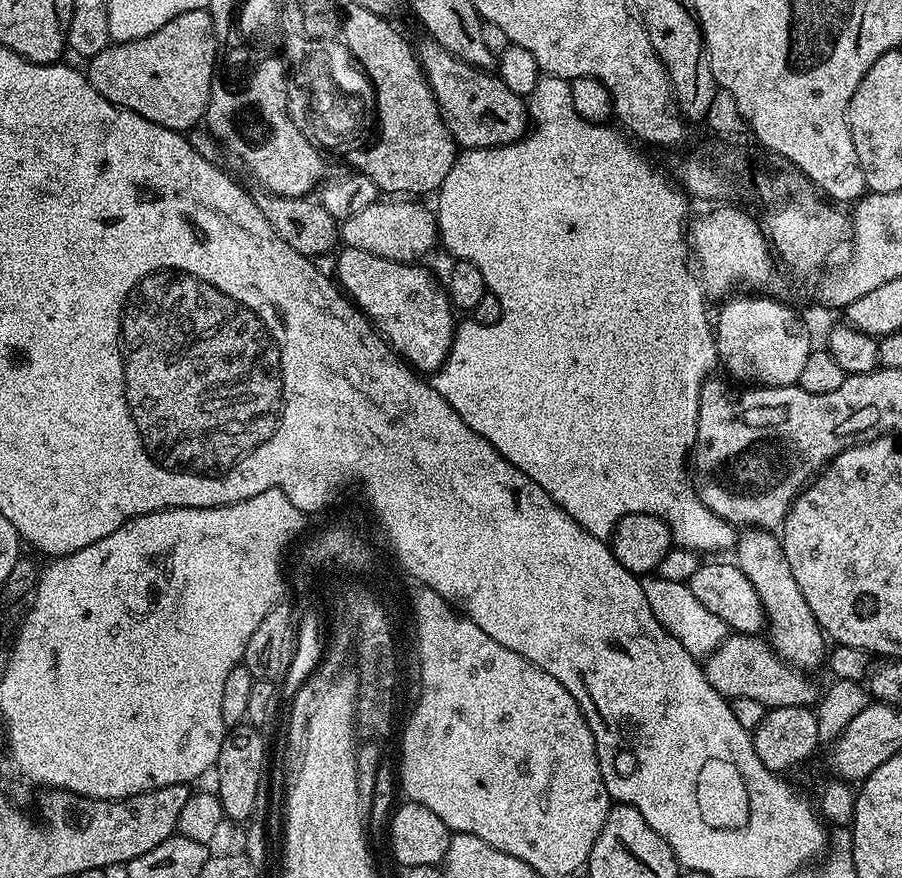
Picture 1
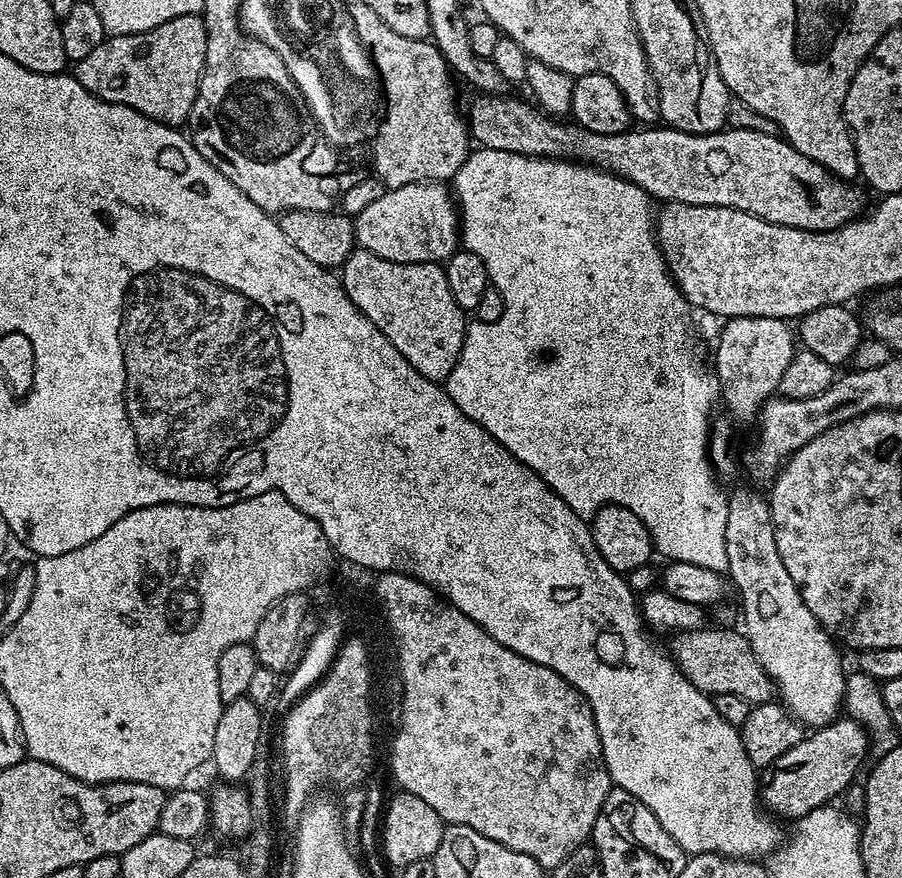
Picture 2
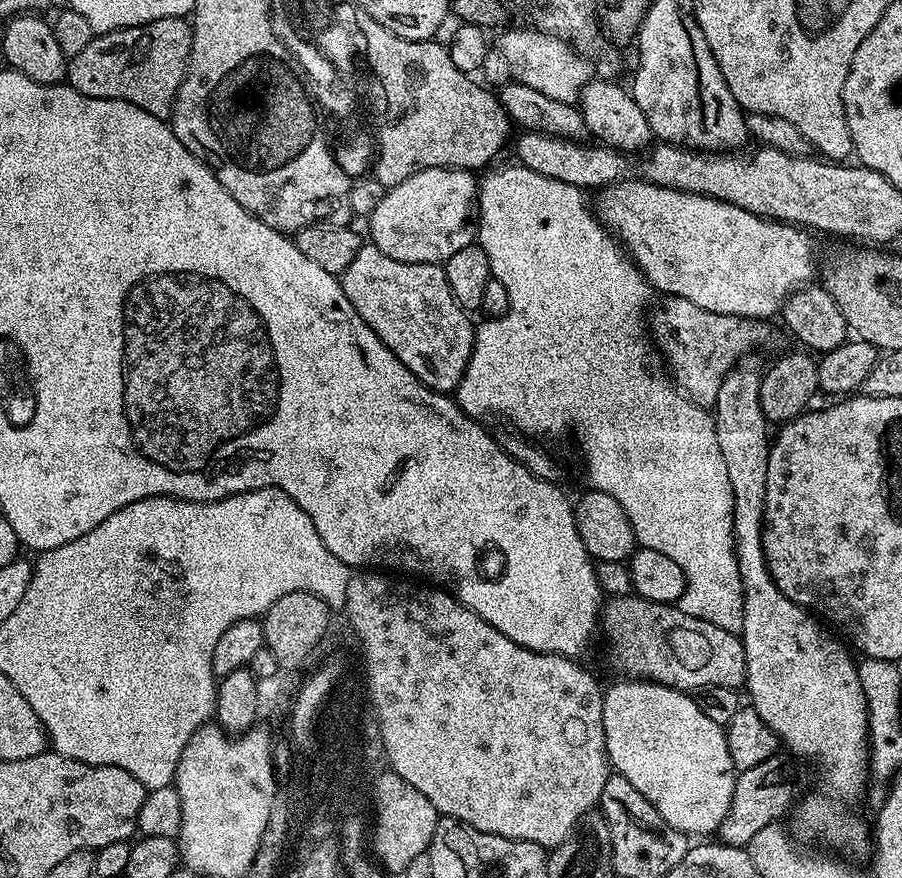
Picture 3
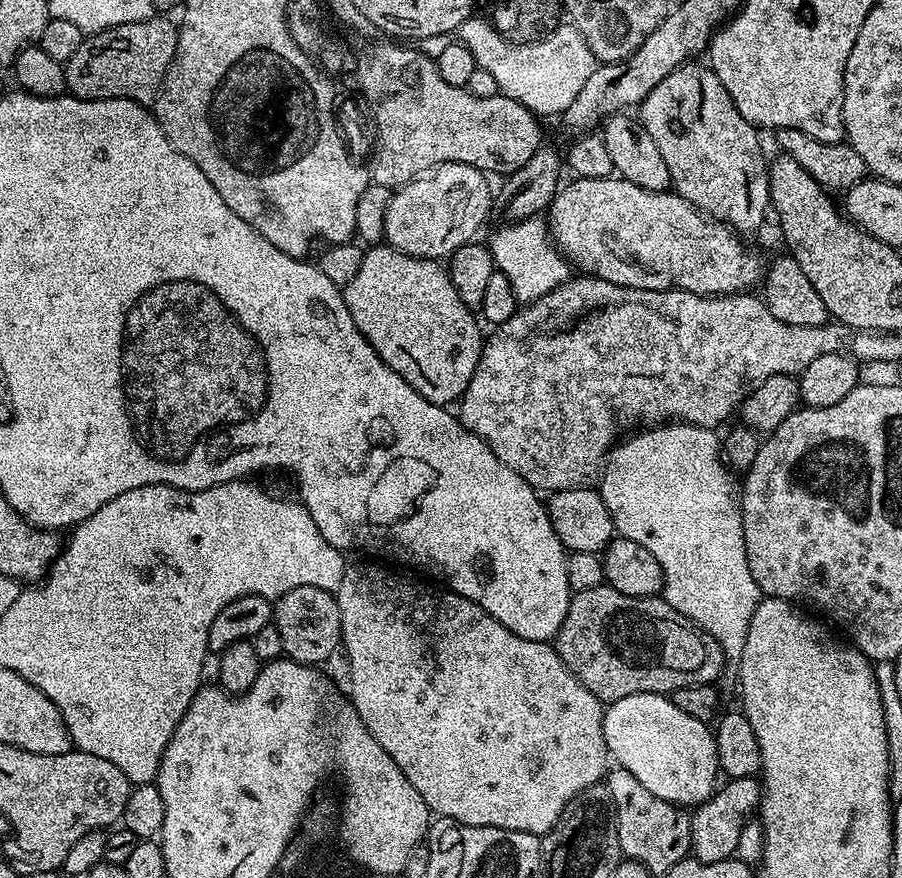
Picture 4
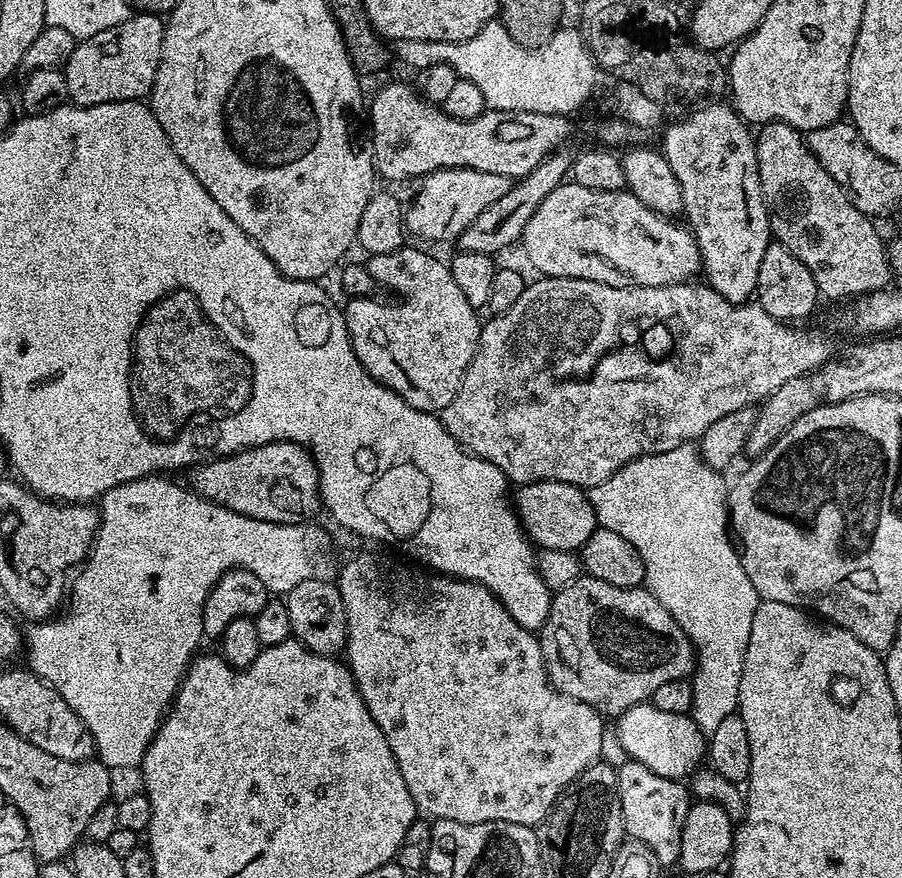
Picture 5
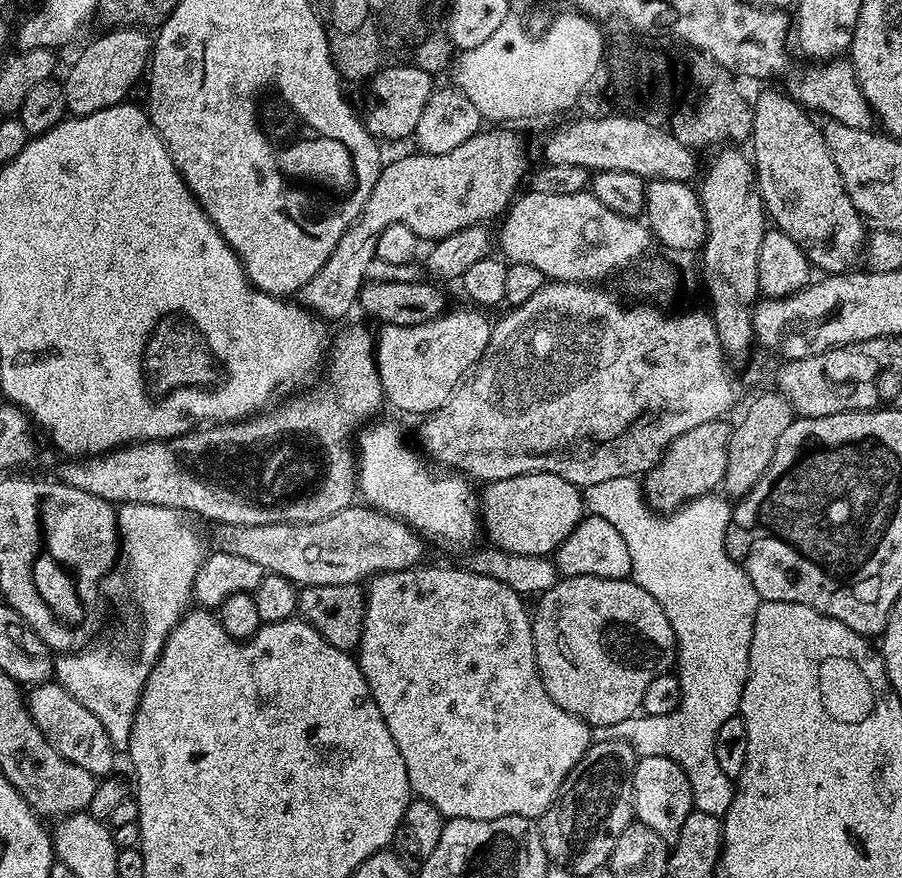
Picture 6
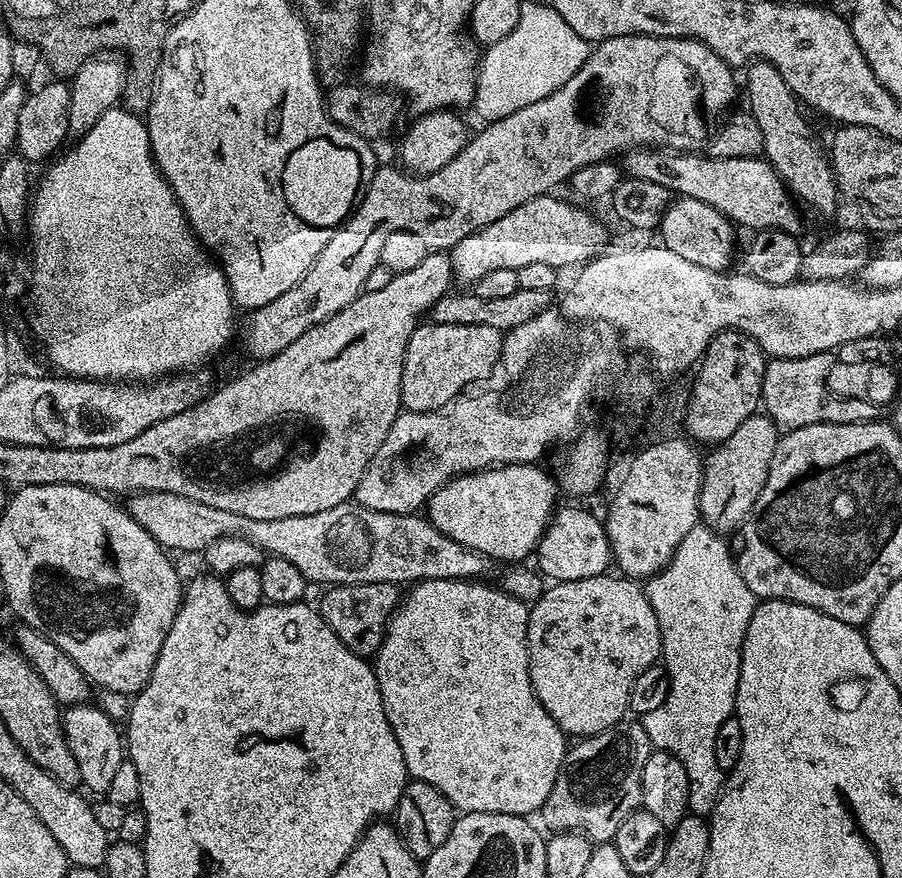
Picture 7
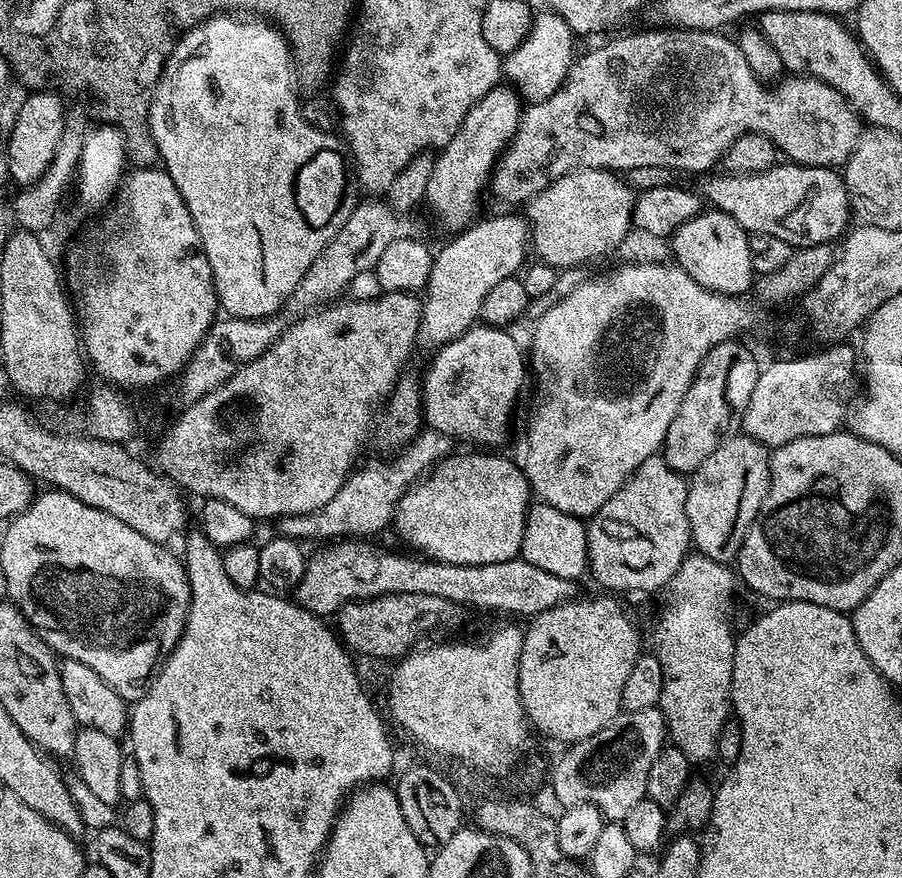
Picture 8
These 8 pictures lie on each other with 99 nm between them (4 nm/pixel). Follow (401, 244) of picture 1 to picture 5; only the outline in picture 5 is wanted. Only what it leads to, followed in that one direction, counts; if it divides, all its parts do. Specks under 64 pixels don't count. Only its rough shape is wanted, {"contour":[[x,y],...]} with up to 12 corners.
{"contour":[[443,168],[421,181],[405,229],[459,239],[515,177]]}

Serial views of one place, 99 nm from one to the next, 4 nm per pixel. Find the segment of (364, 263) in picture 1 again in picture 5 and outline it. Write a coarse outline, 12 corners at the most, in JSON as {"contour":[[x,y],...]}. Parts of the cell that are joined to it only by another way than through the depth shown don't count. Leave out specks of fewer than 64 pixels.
{"contour":[[405,246],[368,256],[397,304],[360,298],[358,362],[423,412],[443,413],[482,320],[451,267]]}

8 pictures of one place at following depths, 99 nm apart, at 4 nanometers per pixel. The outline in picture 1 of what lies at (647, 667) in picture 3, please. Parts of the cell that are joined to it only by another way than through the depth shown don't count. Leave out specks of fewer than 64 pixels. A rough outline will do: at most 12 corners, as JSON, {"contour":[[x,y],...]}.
{"contour":[[756,634],[729,635],[702,667],[725,698],[766,710],[818,700],[811,675]]}

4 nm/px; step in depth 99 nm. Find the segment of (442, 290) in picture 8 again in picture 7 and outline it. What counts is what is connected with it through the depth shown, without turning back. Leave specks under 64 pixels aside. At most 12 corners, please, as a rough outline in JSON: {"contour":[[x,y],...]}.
{"contour":[[556,194],[462,238],[452,274],[564,270],[605,251],[604,224]]}

